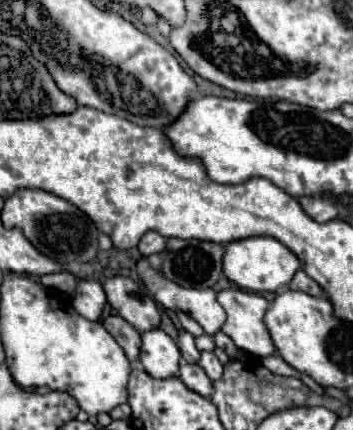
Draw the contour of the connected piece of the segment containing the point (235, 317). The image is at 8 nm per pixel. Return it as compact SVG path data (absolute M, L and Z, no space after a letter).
M227 288L227 290L221 290L217 294L217 302L227 312L227 318L225 318L225 324L221 326L221 332L225 332L235 342L235 346L239 350L245 350L245 352L249 352L253 356L259 356L259 358L271 356L275 352L271 336L269 336L269 332L263 324L263 314L269 308L269 302L263 296L259 296L255 292L239 290L239 288Z

